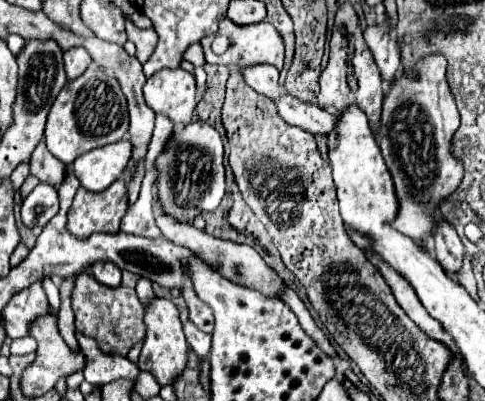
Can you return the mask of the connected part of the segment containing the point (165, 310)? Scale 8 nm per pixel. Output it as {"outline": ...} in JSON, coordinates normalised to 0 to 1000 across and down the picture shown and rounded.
{"outline":[[[313,741],[297,766],[297,810],[301,810],[301,840],[297,840],[293,880],[285,895],[285,915],[313,925],[330,960],[359,955],[359,945],[375,930],[384,910],[384,875],[388,875],[388,855],[375,825],[363,761],[351,746]]]}

